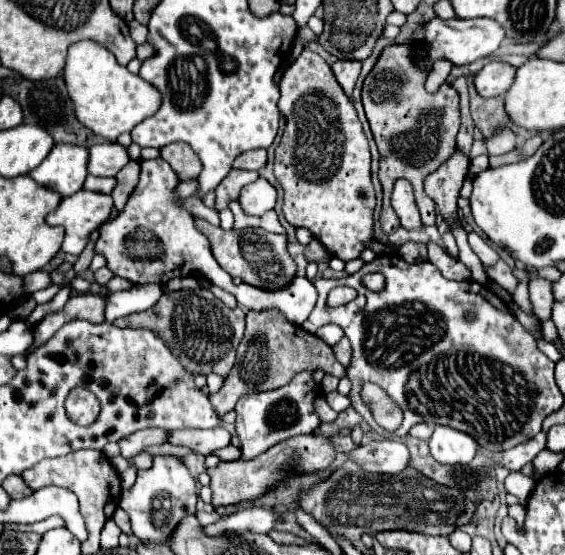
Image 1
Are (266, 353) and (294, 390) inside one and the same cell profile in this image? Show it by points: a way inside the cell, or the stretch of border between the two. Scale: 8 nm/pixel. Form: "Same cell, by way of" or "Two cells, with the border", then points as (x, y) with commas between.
Two cells, with the border (235, 410), (236, 404), (242, 396), (254, 393), (255, 391), (263, 392), (281, 388), (288, 384), (298, 372), (309, 369), (314, 371)

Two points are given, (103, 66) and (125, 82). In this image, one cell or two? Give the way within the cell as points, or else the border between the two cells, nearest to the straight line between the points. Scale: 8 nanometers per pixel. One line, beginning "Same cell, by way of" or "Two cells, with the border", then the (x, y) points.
Same cell, by way of (109, 79)

